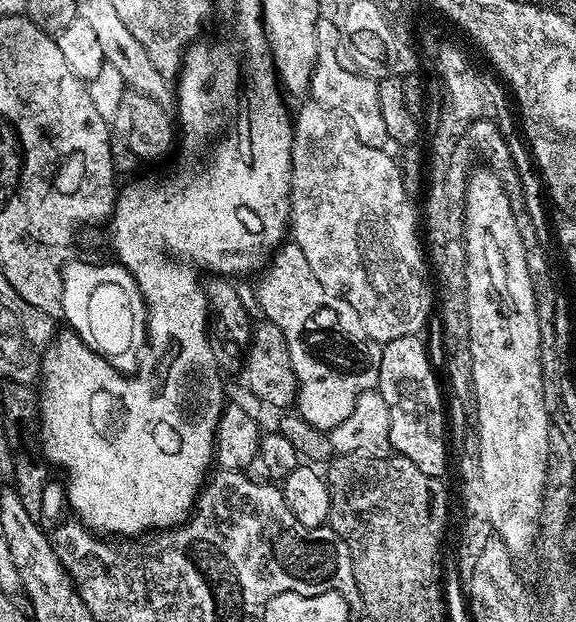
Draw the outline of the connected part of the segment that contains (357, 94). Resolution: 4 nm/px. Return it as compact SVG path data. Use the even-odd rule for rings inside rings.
M324 19L317 21L318 25L318 63L313 73L309 95L325 108L339 112L356 130L360 142L373 148L385 149L390 135L388 126L384 124L384 114L380 108L380 94L378 93L378 80L371 78L353 67L345 68L338 57L338 43L340 37L336 26ZM354 71L354 72L353 72ZM314 95L314 96L313 96Z

